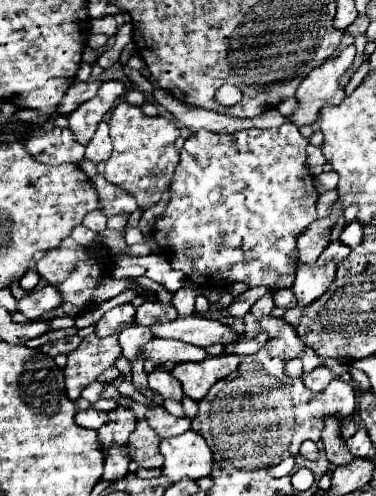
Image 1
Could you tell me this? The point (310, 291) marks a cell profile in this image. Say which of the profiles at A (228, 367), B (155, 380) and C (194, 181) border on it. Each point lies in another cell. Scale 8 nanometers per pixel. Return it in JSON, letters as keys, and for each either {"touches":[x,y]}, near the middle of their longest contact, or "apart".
{"A":"apart","B":"apart","C":{"touches":[295,275]}}

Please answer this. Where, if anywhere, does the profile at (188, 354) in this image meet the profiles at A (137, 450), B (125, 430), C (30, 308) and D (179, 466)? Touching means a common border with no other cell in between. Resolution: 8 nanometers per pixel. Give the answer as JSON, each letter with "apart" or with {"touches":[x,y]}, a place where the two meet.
{"A":"apart","B":"apart","C":"apart","D":"apart"}

